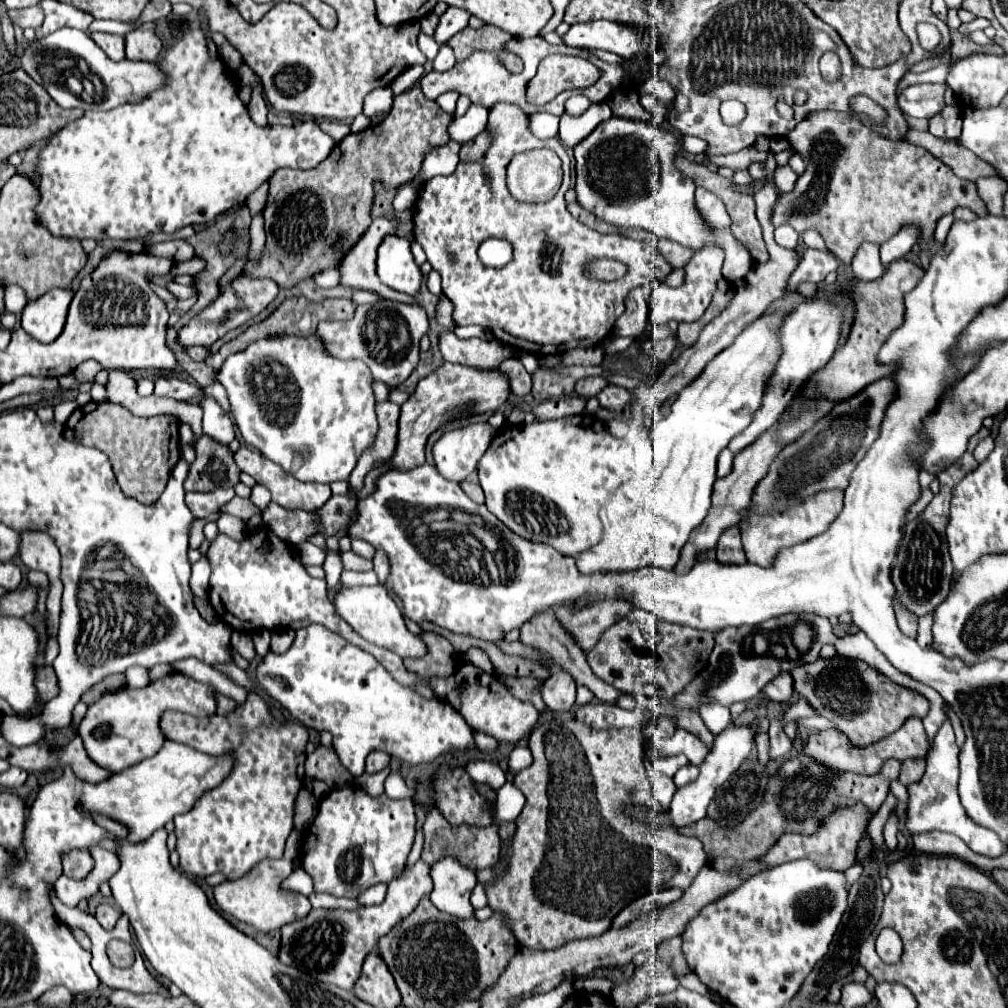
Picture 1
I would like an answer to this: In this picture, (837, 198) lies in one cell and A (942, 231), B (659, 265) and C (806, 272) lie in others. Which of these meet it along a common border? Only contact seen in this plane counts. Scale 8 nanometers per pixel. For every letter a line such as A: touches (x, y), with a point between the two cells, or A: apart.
A: touches (937, 222)
B: apart
C: touches (834, 254)

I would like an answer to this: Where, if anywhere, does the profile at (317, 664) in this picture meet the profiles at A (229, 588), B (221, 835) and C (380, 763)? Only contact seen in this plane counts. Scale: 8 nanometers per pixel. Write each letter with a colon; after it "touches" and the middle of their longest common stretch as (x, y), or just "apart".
A: touches (326, 628)
B: touches (303, 725)
C: touches (371, 752)

